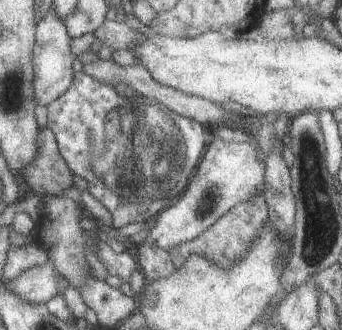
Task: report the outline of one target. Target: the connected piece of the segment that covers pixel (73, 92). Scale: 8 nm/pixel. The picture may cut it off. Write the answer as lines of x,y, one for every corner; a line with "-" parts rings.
83,71
74,74
70,88
68,88
64,94
58,96
56,100
50,102
46,106
46,110
48,111
47,128
50,128
54,134
59,154
66,164
68,164
68,168
70,168
73,174
81,176
88,182
88,192
110,212
114,228
124,227
133,222
147,224
150,220
155,219
162,210
170,208
170,206
182,196
182,192
184,192
184,188
188,185
205,150
204,129
206,126
190,118
175,114
174,112
168,112
160,104
152,103
151,100
141,97
127,99
125,95
115,91
110,84
100,84
98,80
90,78
90,76
87,76

